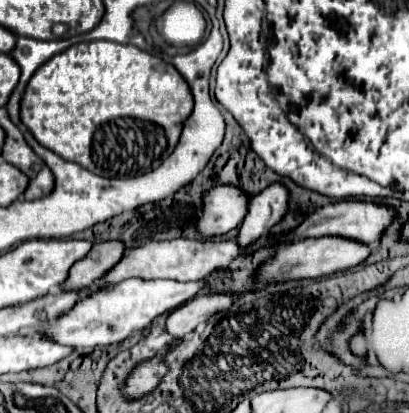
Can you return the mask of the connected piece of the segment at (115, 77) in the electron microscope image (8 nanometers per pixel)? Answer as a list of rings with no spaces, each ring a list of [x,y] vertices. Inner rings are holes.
[[[89,41],[71,45],[35,71],[21,99],[21,121],[43,147],[59,157],[79,163],[95,175],[123,179],[157,169],[173,153],[193,103],[189,83],[171,63],[135,45]]]

